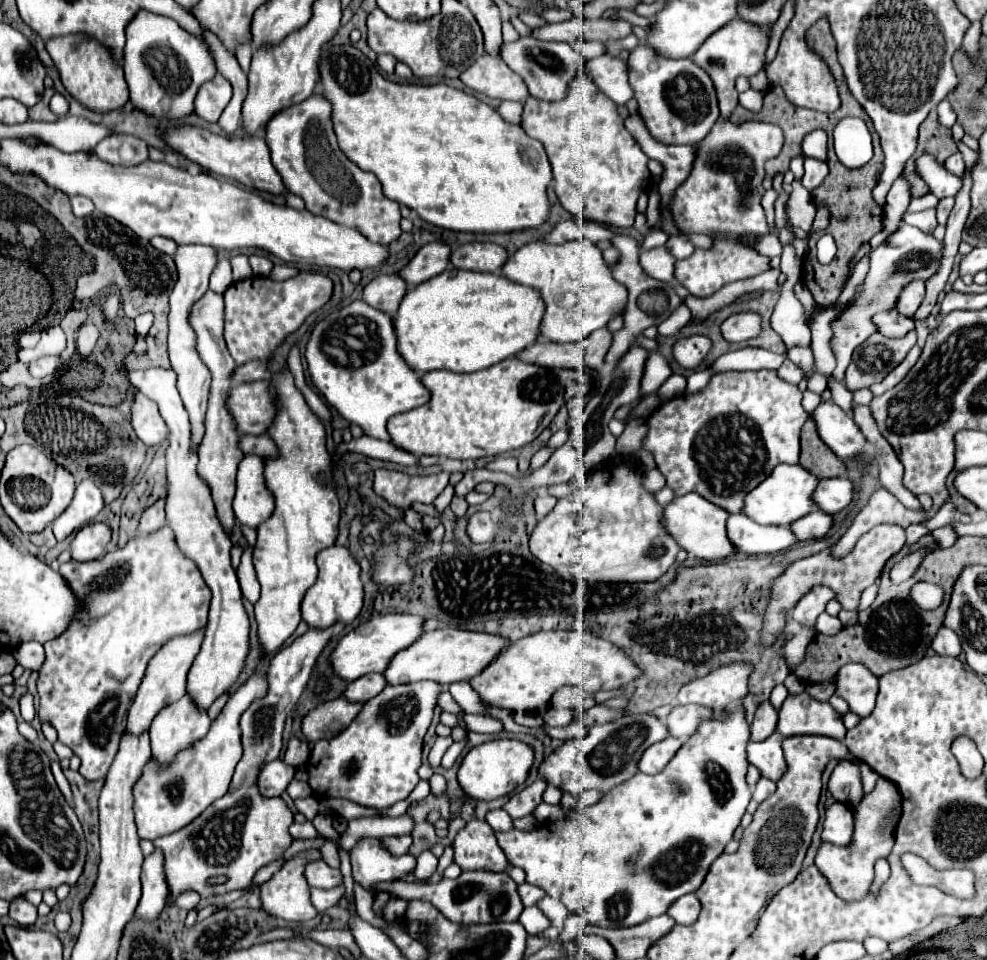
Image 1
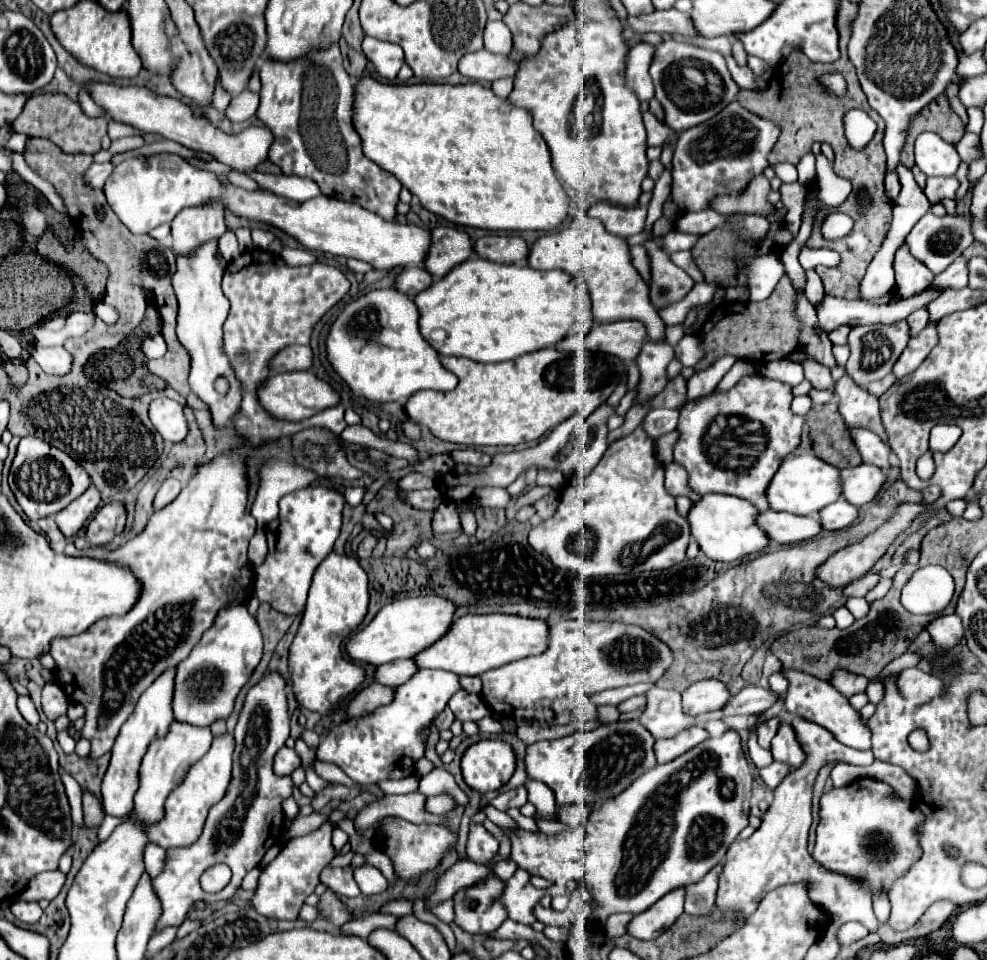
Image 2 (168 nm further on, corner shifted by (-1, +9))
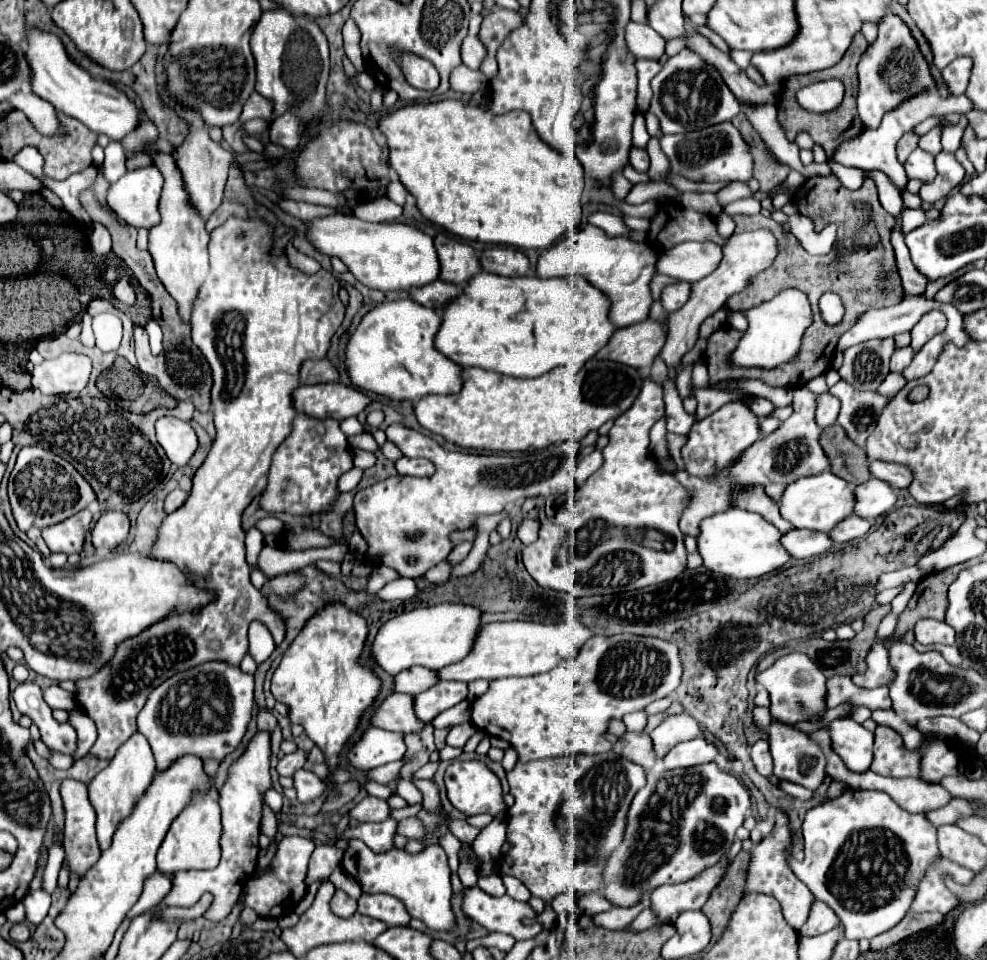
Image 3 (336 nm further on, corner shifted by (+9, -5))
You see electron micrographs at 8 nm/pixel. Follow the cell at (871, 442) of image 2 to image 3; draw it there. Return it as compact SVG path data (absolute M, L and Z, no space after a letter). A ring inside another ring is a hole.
M871 461L869 469L873 471L875 477L889 481L893 489L909 489L909 485L913 481L913 471L907 465L885 463L885 461Z

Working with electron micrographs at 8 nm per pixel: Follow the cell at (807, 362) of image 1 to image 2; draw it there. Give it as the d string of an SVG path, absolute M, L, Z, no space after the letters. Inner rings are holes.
M813 357L803 359L801 365L803 365L803 371L805 371L805 379L809 379L815 389L833 389L831 371L825 365L815 361Z

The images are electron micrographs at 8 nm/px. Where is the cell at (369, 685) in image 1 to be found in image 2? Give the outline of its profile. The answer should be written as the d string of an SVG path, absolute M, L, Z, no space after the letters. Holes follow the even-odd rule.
M397 659L385 665L379 665L375 669L375 683L387 685L387 687L397 687L403 681L407 681L407 677L411 677L411 673L415 673L417 667L411 659Z

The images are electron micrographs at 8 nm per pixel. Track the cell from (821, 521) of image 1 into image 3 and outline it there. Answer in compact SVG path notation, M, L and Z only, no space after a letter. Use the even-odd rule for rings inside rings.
M851 515L849 519L841 521L829 535L831 535L831 539L835 539L837 543L847 543L847 541L853 541L853 539L863 537L871 527L873 527L873 521L863 519L863 517L859 517L859 515Z

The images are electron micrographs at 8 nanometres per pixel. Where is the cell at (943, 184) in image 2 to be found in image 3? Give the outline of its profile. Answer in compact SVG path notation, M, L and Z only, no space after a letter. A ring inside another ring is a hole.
M939 153L935 157L935 167L937 167L937 177L923 185L919 197L925 203L939 203L941 199L945 199L949 195L951 189L955 189L957 185L961 185L961 181L965 179L965 167L955 159L955 153Z

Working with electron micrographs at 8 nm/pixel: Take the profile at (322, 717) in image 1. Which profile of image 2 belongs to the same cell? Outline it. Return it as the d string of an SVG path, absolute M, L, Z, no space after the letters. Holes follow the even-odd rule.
M369 685L365 689L361 689L347 705L347 717L361 717L371 713L373 709L377 709L379 705L387 705L387 701L391 701L391 691L393 687L385 687L385 685Z

